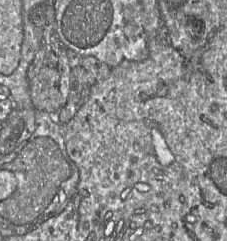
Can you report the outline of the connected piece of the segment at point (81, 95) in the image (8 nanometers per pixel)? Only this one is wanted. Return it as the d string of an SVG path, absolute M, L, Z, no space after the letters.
M80 65L71 69L70 93L66 104L58 111L59 123L68 123L87 101L96 83L92 74Z

